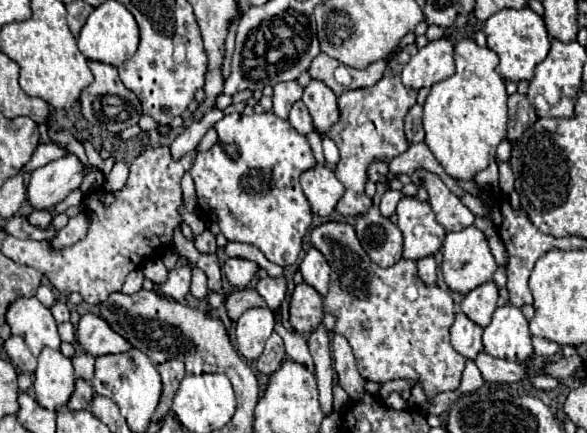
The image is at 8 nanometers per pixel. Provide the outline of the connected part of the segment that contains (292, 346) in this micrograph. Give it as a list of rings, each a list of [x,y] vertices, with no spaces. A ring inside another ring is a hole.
[[[280,318],[276,320],[276,328],[274,328],[274,330],[282,336],[288,358],[292,358],[294,362],[304,364],[310,372],[314,372],[314,370],[312,370],[312,358],[310,358],[310,352],[308,352],[308,344],[304,342],[304,338],[302,338],[300,334],[288,334],[288,330],[282,326]]]

